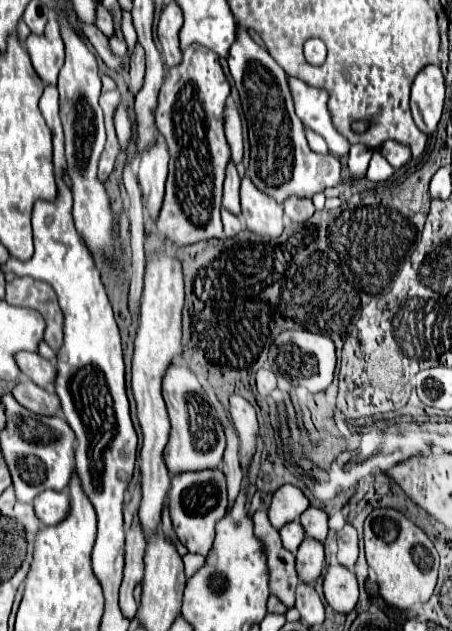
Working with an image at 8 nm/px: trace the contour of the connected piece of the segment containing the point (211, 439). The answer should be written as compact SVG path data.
M181 359L173 361L163 375L163 399L171 419L171 437L163 453L167 469L171 473L183 473L217 467L225 451L223 427L217 419L215 407L207 401L197 375Z

